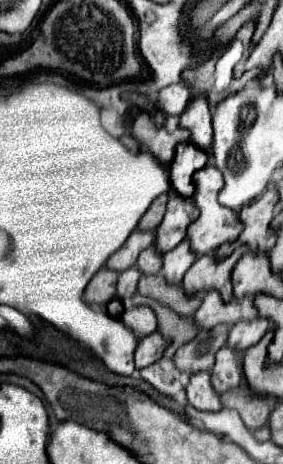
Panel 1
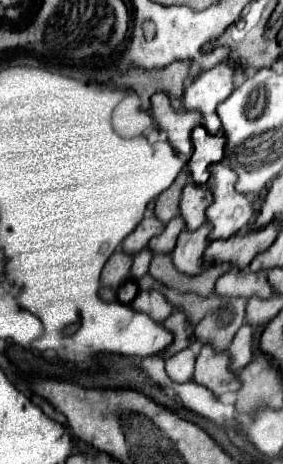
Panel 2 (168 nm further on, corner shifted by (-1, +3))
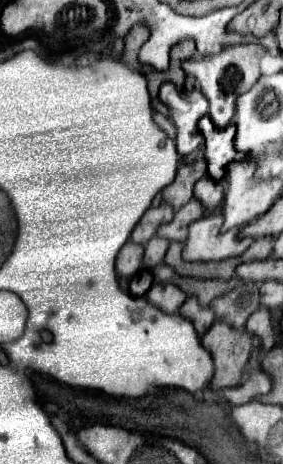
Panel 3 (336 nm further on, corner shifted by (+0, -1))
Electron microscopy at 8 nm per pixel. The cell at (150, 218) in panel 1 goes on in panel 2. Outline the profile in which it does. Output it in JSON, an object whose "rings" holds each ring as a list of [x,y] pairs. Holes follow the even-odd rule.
{"rings":[[[182,169],[182,173],[176,177],[176,181],[156,199],[154,213],[156,213],[158,219],[170,221],[172,217],[178,215],[178,211],[180,211],[180,195],[182,195],[182,189],[188,183],[188,179],[190,179],[190,171]]]}

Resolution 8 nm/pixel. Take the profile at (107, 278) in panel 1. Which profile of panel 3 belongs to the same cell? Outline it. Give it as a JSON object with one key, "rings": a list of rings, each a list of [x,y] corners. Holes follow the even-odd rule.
{"rings":[[[127,241],[115,261],[117,275],[119,277],[133,277],[141,269],[141,257],[143,257],[143,245],[133,245],[131,241]]]}

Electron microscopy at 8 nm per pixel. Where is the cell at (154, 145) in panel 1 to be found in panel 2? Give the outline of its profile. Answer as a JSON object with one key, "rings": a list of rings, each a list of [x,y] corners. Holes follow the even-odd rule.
{"rings":[[[168,93],[152,95],[152,113],[158,117],[158,127],[162,131],[168,131],[170,145],[182,157],[192,155],[190,133],[194,127],[198,127],[202,123],[202,117],[198,117],[198,113],[186,113],[186,109],[182,109],[182,113],[176,111],[170,105]]]}

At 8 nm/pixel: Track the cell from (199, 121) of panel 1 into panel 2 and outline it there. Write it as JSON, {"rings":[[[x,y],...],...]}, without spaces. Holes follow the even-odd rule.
{"rings":[[[218,63],[216,67],[202,71],[184,91],[184,109],[198,109],[204,117],[204,127],[208,133],[218,133],[222,127],[216,107],[234,91],[234,75],[234,63]]]}

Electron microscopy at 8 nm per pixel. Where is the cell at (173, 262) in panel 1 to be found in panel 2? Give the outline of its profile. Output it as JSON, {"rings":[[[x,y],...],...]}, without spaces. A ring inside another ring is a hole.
{"rings":[[[204,223],[196,231],[184,229],[180,233],[176,249],[172,251],[172,257],[174,257],[174,265],[182,273],[194,275],[194,273],[202,273],[204,269],[208,269],[210,263],[204,261],[204,249],[208,247],[208,235],[210,235],[208,223]]]}

